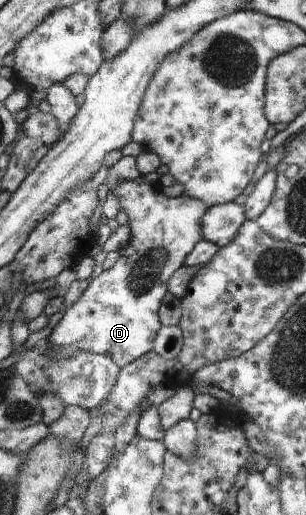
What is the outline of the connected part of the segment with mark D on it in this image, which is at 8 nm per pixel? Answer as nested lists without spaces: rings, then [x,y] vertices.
[[[142,177],[120,183],[112,193],[120,199],[120,209],[128,213],[128,224],[131,230],[129,245],[120,249],[121,255],[112,268],[103,270],[71,308],[67,308],[62,319],[52,329],[47,342],[56,349],[58,358],[70,358],[77,352],[86,351],[94,354],[109,354],[115,363],[122,368],[147,353],[153,352],[153,340],[162,323],[158,314],[161,300],[168,292],[167,282],[170,277],[184,265],[185,258],[201,240],[200,217],[207,207],[199,200],[181,195],[167,198],[162,195],[163,186],[158,182],[147,184]]]

